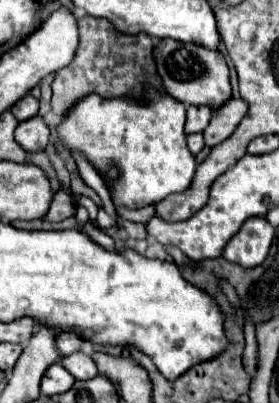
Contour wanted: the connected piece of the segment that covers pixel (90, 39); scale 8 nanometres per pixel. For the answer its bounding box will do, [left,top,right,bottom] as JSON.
[53,16,163,116]

